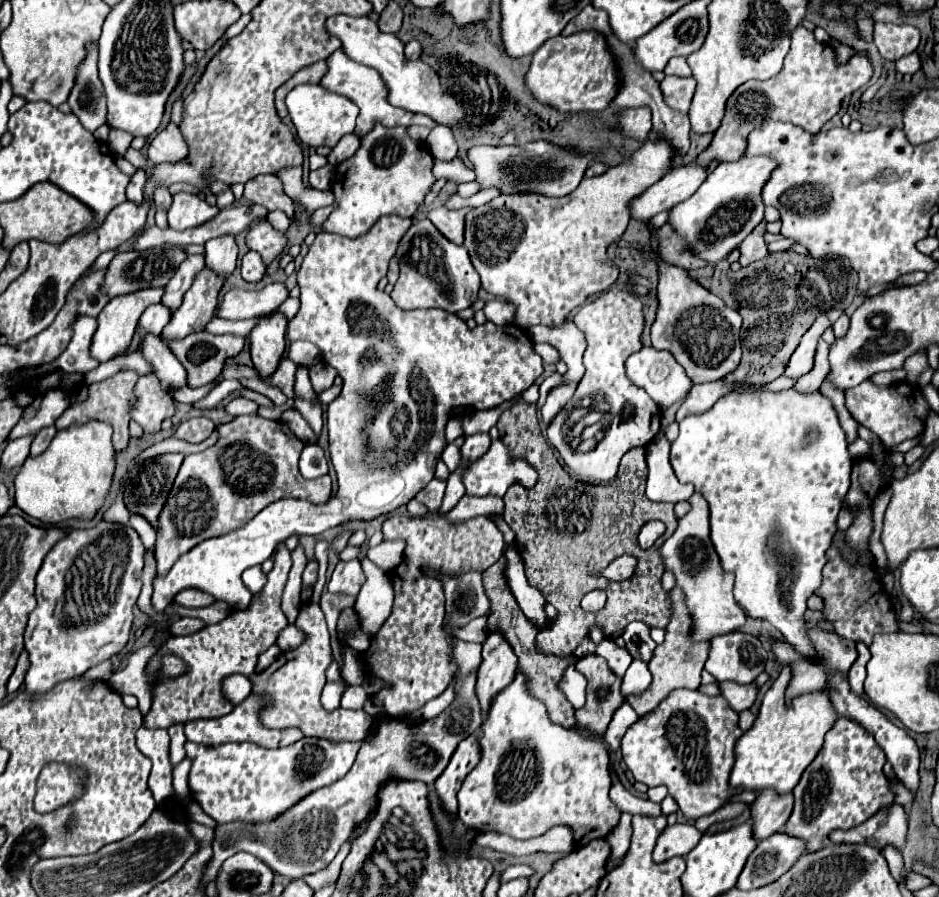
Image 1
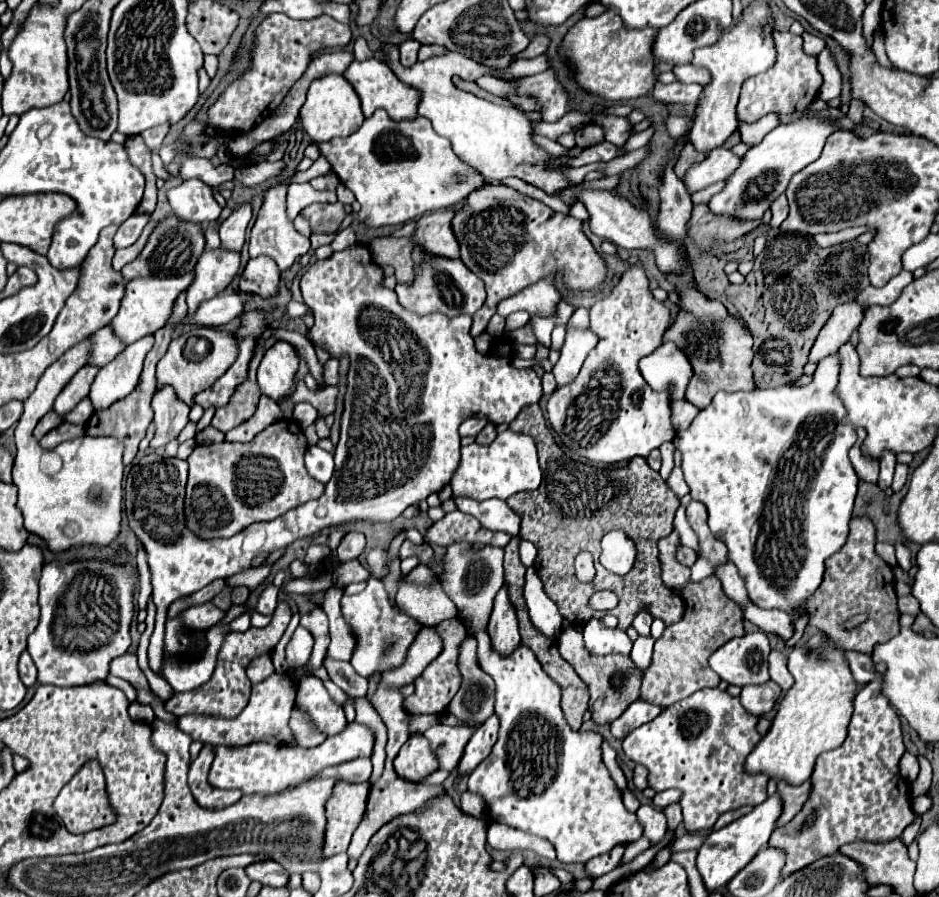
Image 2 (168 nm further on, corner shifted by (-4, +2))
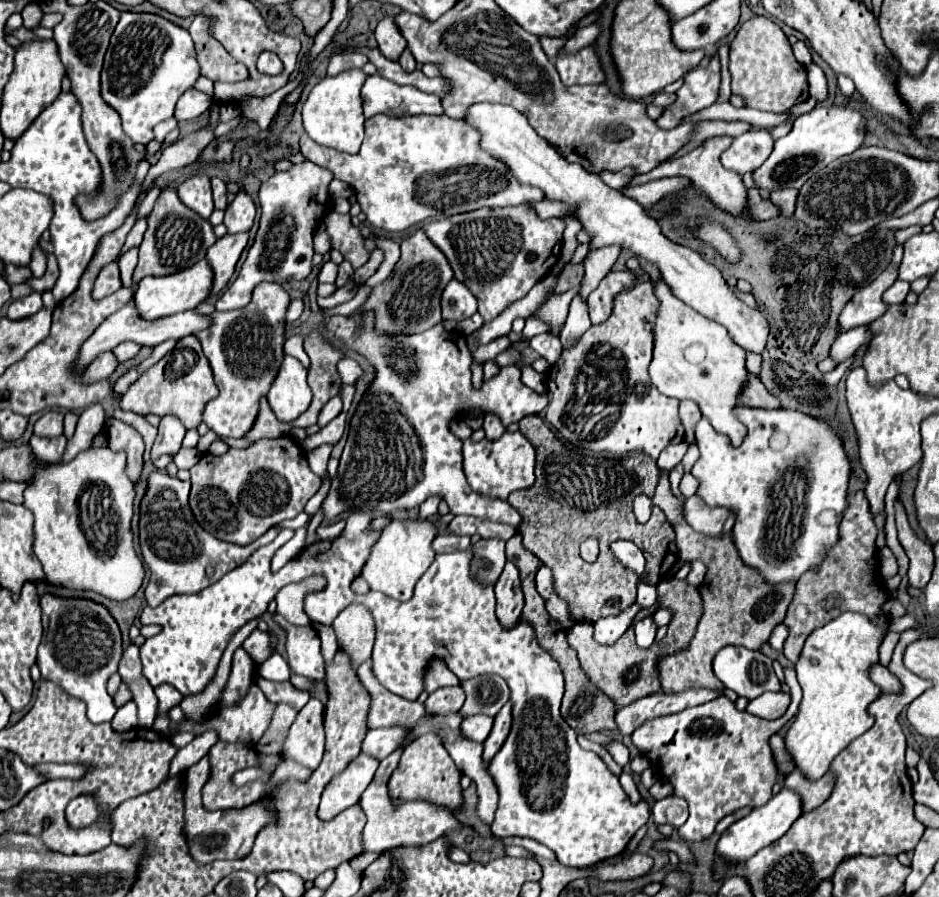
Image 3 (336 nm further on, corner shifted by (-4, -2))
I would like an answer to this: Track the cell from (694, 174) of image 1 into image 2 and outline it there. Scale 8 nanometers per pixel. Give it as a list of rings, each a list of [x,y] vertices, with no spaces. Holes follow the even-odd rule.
[[[725,148],[711,150],[705,160],[695,162],[687,168],[683,176],[683,184],[687,188],[687,194],[695,194],[715,182],[725,180],[735,168],[739,166],[739,156],[731,154]]]

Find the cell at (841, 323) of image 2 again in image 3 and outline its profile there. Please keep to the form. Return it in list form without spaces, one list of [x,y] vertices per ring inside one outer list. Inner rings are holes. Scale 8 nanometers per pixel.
[[[887,266],[885,272],[881,272],[869,286],[859,290],[845,306],[839,318],[841,332],[861,324],[871,324],[875,318],[883,316],[887,312],[887,304],[883,302],[881,296],[889,286],[893,286],[897,276],[899,276],[899,266]]]

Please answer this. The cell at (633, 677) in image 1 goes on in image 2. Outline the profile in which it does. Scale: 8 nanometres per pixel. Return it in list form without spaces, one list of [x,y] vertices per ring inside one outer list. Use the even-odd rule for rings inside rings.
[[[639,636],[635,642],[633,642],[633,650],[631,650],[631,660],[635,662],[635,668],[645,672],[647,666],[651,664],[651,654],[653,654],[653,638],[645,638],[645,636]]]

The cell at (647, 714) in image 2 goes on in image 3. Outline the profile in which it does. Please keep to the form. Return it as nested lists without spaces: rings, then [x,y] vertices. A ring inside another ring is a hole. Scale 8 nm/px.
[[[687,688],[677,694],[649,694],[645,698],[639,698],[637,702],[631,702],[617,710],[615,722],[619,726],[619,732],[623,736],[631,736],[635,728],[639,728],[643,722],[653,720],[657,716],[675,714],[691,706],[699,706],[705,702],[711,702],[719,698],[723,692],[709,690],[709,688]]]

